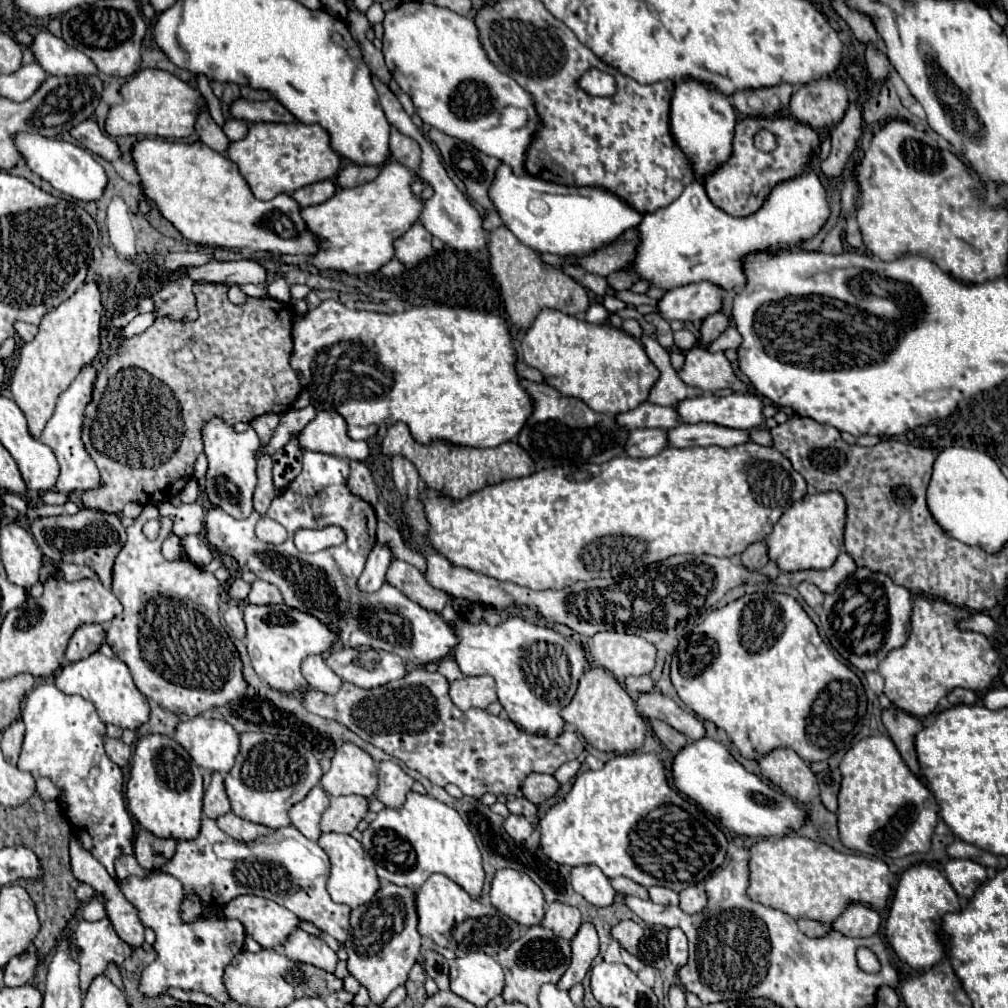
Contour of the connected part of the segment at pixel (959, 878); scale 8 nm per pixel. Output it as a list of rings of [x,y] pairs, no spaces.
[[[949,860],[945,864],[945,876],[961,898],[971,900],[975,890],[987,880],[987,870],[973,860]]]

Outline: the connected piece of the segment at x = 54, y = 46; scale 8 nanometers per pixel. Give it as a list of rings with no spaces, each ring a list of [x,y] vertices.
[[[39,32],[31,44],[33,54],[41,68],[53,76],[87,76],[97,74],[97,66],[83,52],[67,46],[65,40],[53,36],[51,32]]]

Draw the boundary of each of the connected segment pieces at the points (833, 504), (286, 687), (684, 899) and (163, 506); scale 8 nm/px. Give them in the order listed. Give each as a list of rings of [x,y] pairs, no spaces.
[[[835,490],[805,494],[779,518],[773,532],[769,534],[769,558],[775,560],[783,572],[831,568],[843,546],[845,518],[843,494]]]
[[[287,604],[277,606],[245,606],[245,624],[247,624],[247,650],[253,662],[253,668],[261,680],[265,680],[271,688],[281,692],[295,692],[307,688],[307,680],[301,676],[301,662],[311,654],[329,652],[339,634],[329,626],[323,626],[319,618],[311,614],[303,614]]]
[[[689,886],[687,890],[679,892],[679,908],[687,914],[697,914],[699,910],[703,910],[703,906],[707,904],[707,894],[695,886]]]
[[[161,502],[161,504],[157,504],[157,510],[163,516],[173,516],[173,534],[179,538],[183,538],[185,534],[201,532],[201,528],[203,528],[205,512],[197,502],[178,507],[169,502]]]

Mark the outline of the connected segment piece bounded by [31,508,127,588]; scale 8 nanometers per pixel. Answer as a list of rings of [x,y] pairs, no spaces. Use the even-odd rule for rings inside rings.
[[[81,508],[73,516],[49,516],[49,518],[35,518],[31,522],[31,532],[35,536],[35,542],[39,544],[41,552],[51,558],[53,562],[73,562],[73,564],[85,564],[95,570],[97,580],[105,588],[111,586],[111,568],[113,560],[123,548],[123,542],[127,542],[125,528],[117,514],[107,514],[99,510]]]

